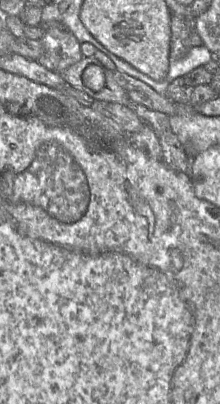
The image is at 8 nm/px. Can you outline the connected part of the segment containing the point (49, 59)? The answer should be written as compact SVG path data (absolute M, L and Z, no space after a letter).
M52 22L40 26L44 29L40 40L44 53L38 59L39 64L53 72L62 73L84 57L80 42L64 24Z

